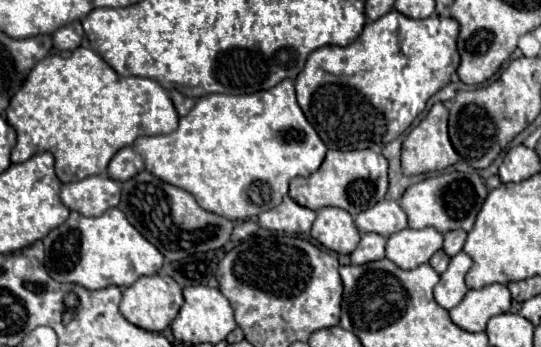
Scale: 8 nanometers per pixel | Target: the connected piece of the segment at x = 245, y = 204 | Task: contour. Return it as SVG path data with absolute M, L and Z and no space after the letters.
M282 80L270 90L254 94L208 94L180 118L180 126L162 136L140 136L134 142L136 152L144 158L146 170L168 184L176 184L196 196L196 202L228 220L244 220L276 208L288 194L288 184L296 176L310 176L316 172L326 156L326 144L320 140L312 124L298 106L294 82Z

